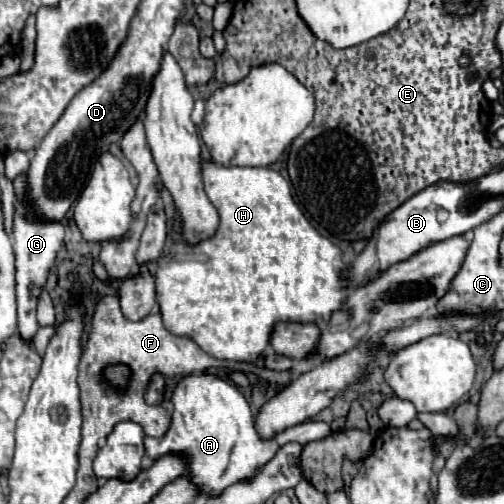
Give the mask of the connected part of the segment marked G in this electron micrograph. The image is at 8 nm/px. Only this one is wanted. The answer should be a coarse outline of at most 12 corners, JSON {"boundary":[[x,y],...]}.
{"boundary":[[26,177],[14,181],[18,335],[32,343],[36,301],[64,227],[32,221]]}

